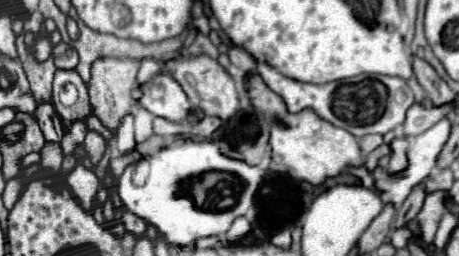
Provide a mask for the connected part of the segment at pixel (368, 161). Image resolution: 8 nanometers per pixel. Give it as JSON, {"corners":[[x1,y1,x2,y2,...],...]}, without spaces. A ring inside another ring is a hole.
{"corners":[[381,145,381,147,377,147,375,151,371,151,367,157,365,157,365,165,369,167,369,171,373,171,375,169,375,165,377,165,377,161,383,157,383,155,389,155,391,153,391,149,389,149,389,145]]}

